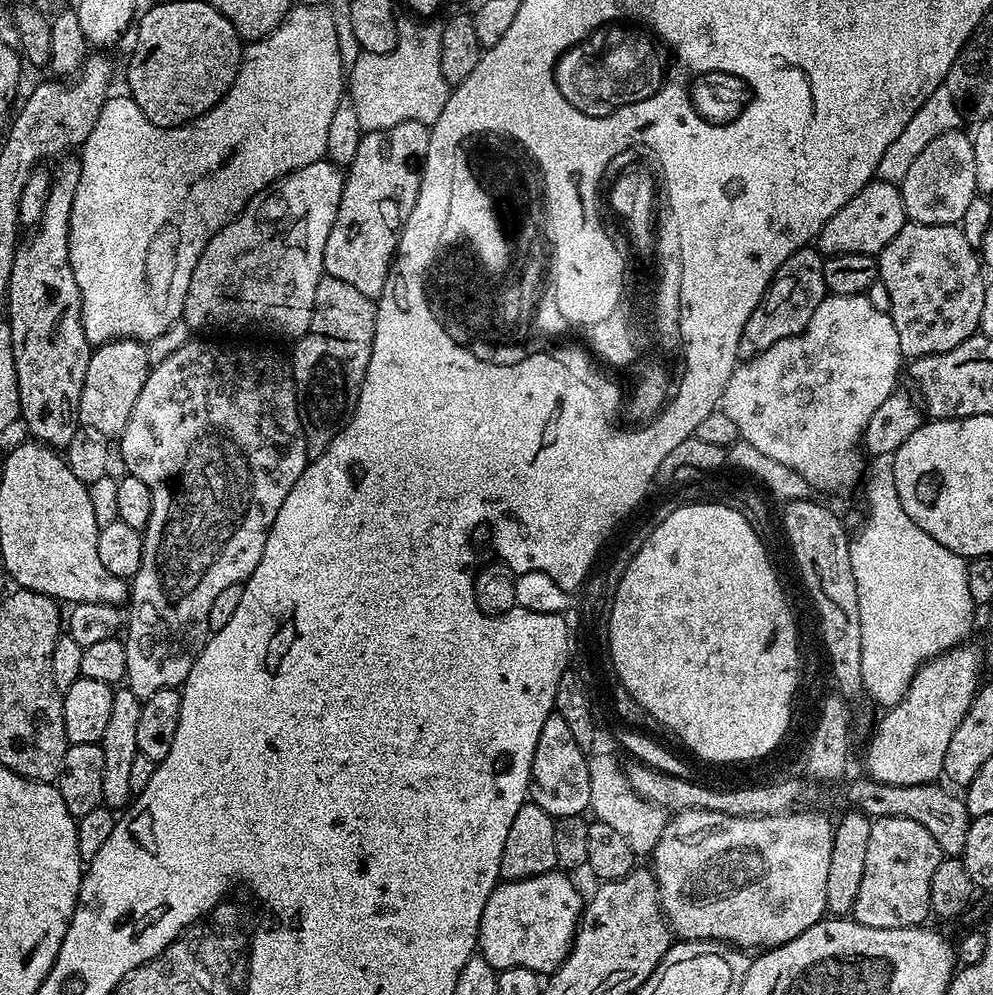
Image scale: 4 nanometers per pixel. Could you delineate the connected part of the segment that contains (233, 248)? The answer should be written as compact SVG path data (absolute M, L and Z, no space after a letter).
M325 158L318 162L310 162L290 175L282 177L280 181L267 188L265 192L259 192L251 202L241 210L236 219L230 221L226 227L220 228L218 234L210 238L206 250L202 250L202 258L198 258L198 266L194 266L194 274L190 274L190 286L186 290L184 299L183 321L189 329L196 328L253 328L256 332L265 332L268 336L285 336L289 342L295 342L301 336L305 336L308 327L312 324L314 314L314 294L318 294L318 282L325 275L324 255L326 254L326 238L330 238L330 230L336 224L338 218L338 206L342 202L344 180L346 172L341 165L333 164Z

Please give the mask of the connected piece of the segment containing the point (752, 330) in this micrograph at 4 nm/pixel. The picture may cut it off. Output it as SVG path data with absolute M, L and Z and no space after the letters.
M812 246L799 248L790 254L790 258L786 258L786 262L782 262L754 314L750 314L750 318L746 318L746 326L742 326L742 338L738 338L738 357L741 361L752 360L770 350L774 342L782 342L782 338L797 336L806 330L810 318L814 318L814 310L818 310L826 295L824 262L825 257Z

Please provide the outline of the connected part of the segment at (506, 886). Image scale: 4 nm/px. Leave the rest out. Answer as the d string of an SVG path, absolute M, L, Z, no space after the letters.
M553 870L542 874L538 878L531 880L504 880L494 891L492 896L486 902L486 910L484 911L484 921L480 924L480 935L478 937L479 951L486 958L486 962L490 962L490 966L497 970L506 968L525 968L526 970L534 970L541 974L551 974L564 963L564 959L568 957L568 951L572 949L574 939L574 929L579 925L582 915L582 896L580 900L580 892L576 888L572 888L572 884L568 880L564 880L565 873L560 870Z

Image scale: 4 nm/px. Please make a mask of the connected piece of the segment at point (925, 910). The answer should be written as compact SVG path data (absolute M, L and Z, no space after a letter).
M910 818L873 819L870 843L866 850L866 870L862 887L854 900L850 916L859 924L875 928L914 928L930 916L930 882L942 858L939 846L926 827Z

